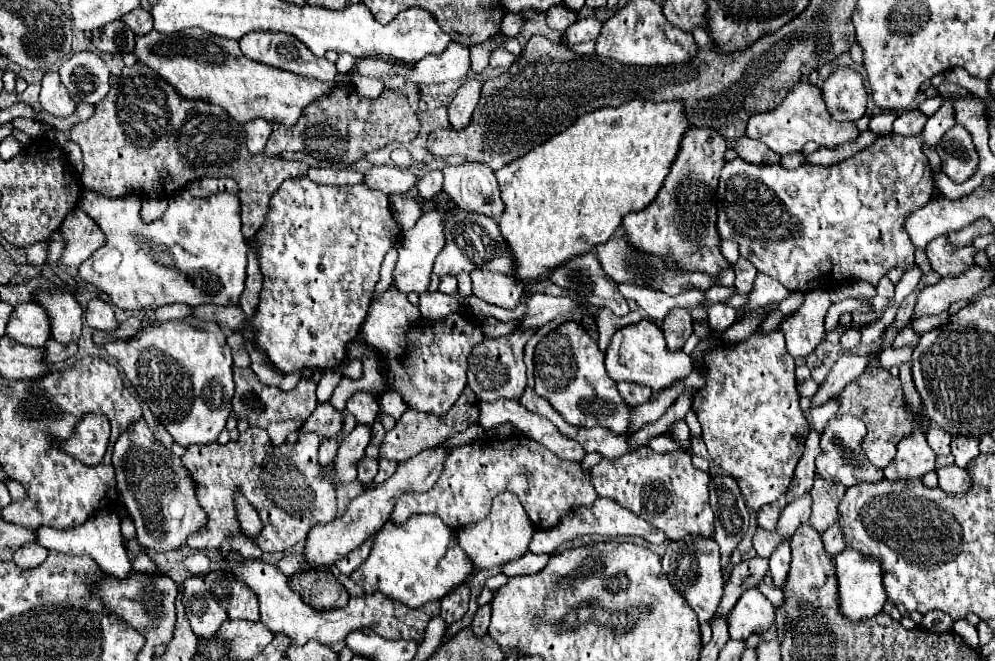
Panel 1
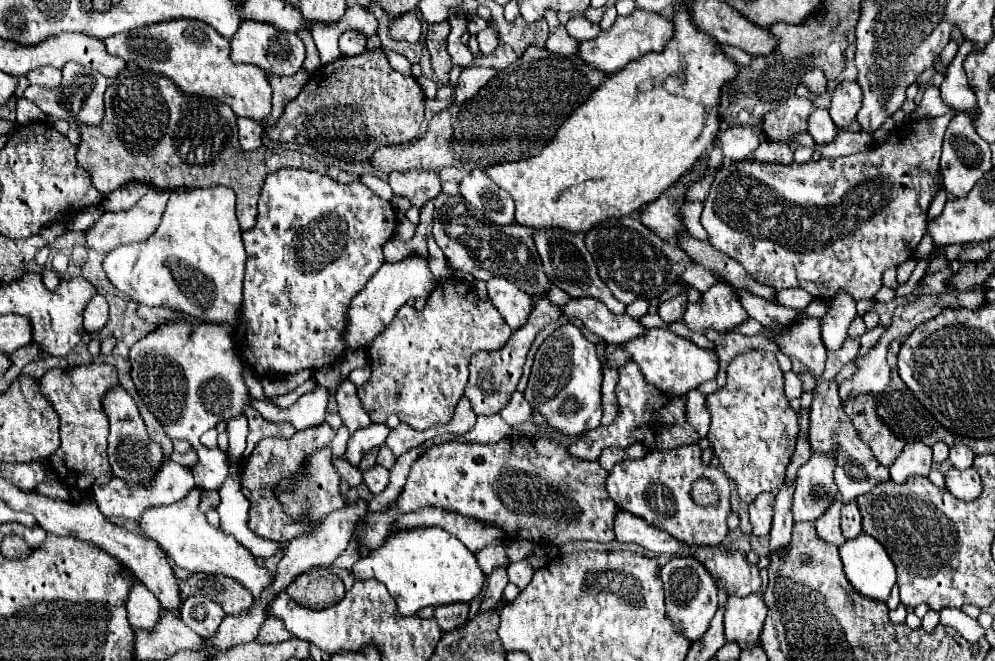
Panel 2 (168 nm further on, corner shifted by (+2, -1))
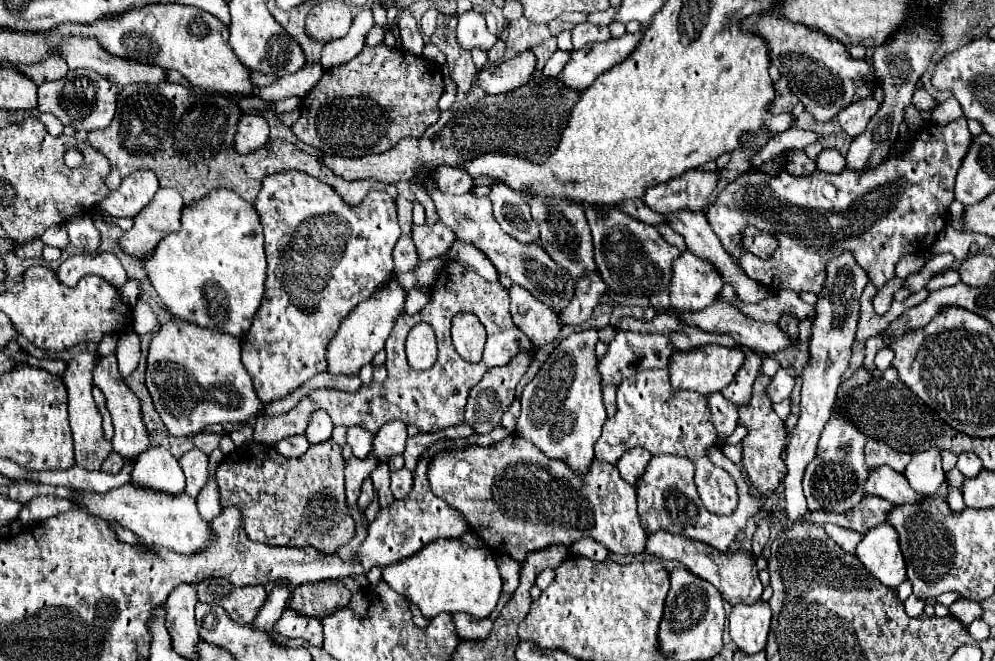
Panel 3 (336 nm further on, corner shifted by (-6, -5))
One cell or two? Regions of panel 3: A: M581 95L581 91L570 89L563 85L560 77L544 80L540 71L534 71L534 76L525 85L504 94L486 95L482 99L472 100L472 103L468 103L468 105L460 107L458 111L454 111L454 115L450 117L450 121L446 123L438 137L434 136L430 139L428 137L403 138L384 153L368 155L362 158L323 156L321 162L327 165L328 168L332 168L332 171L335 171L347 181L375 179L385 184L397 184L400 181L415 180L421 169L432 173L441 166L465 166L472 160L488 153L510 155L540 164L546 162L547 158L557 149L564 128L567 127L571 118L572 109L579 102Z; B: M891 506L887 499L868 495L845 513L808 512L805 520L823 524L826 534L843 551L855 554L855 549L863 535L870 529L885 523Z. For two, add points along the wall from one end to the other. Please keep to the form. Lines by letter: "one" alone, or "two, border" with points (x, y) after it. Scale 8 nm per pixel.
A: one
B: two, border (823, 524), (828, 521), (838, 524), (843, 528), (859, 532), (862, 535)

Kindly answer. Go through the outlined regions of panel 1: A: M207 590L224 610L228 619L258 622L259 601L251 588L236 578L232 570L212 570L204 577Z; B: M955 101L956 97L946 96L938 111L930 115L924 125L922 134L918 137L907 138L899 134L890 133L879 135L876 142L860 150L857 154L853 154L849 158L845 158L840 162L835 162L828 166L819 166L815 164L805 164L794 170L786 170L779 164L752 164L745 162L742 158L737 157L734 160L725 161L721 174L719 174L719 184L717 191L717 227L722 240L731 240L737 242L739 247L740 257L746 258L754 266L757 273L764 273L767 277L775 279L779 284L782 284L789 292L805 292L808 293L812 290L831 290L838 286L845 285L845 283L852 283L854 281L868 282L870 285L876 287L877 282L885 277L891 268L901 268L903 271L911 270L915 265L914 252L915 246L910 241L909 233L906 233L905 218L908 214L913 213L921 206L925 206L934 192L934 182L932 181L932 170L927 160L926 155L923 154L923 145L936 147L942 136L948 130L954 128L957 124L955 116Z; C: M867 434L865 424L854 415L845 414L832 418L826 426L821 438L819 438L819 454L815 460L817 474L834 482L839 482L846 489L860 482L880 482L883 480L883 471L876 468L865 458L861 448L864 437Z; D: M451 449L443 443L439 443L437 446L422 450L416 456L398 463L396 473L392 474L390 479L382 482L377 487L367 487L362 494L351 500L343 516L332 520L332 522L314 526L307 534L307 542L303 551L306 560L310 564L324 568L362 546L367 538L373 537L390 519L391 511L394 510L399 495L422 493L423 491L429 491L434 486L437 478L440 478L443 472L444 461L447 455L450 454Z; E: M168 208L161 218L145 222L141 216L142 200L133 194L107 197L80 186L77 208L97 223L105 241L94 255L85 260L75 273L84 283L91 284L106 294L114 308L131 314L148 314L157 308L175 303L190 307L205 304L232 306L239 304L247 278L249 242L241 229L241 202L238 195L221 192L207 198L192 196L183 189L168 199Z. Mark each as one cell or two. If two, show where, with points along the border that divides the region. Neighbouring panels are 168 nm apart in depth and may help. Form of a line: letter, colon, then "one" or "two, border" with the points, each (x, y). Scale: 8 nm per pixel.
A: one
B: one
C: one
D: one
E: one

